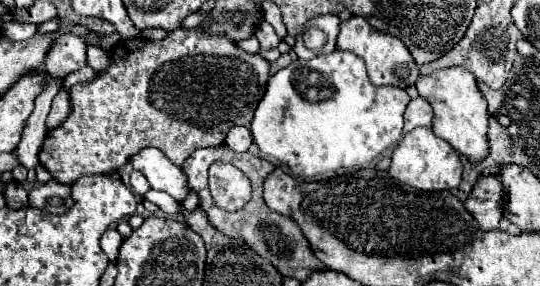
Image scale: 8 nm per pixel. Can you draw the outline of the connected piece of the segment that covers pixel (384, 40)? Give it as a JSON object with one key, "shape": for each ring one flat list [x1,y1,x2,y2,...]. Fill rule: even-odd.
{"shape":[[353,16,347,22,341,22,339,36,337,36,337,50,347,50,347,52,353,52,355,56,363,58,363,62,367,66,367,76,377,86,389,84,395,88,407,88,419,78,417,64,413,62,405,44,401,40,397,40,395,36,375,32,369,24,365,24,365,20,361,16]]}

